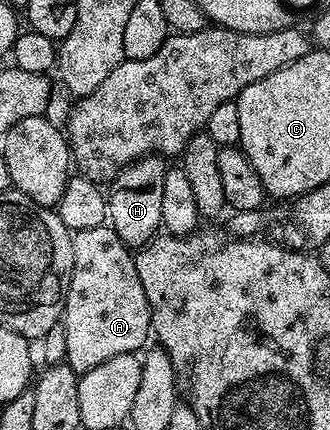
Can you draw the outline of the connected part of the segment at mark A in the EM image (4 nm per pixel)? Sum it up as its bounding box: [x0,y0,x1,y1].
[64,224,151,375]

